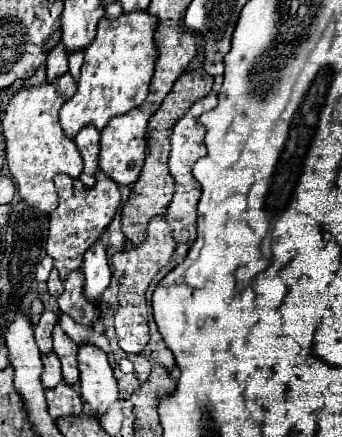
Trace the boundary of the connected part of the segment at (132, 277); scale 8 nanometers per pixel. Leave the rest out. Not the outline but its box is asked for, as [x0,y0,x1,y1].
[111,216,177,354]

